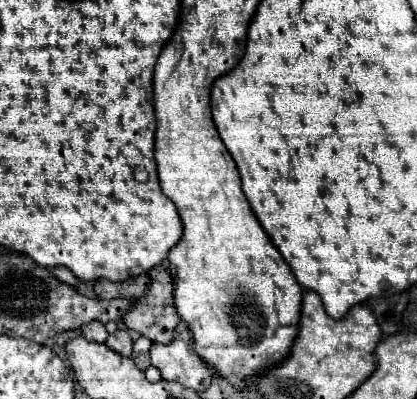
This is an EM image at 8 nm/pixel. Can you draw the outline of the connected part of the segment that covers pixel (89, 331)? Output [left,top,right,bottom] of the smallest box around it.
[82,323,108,343]

